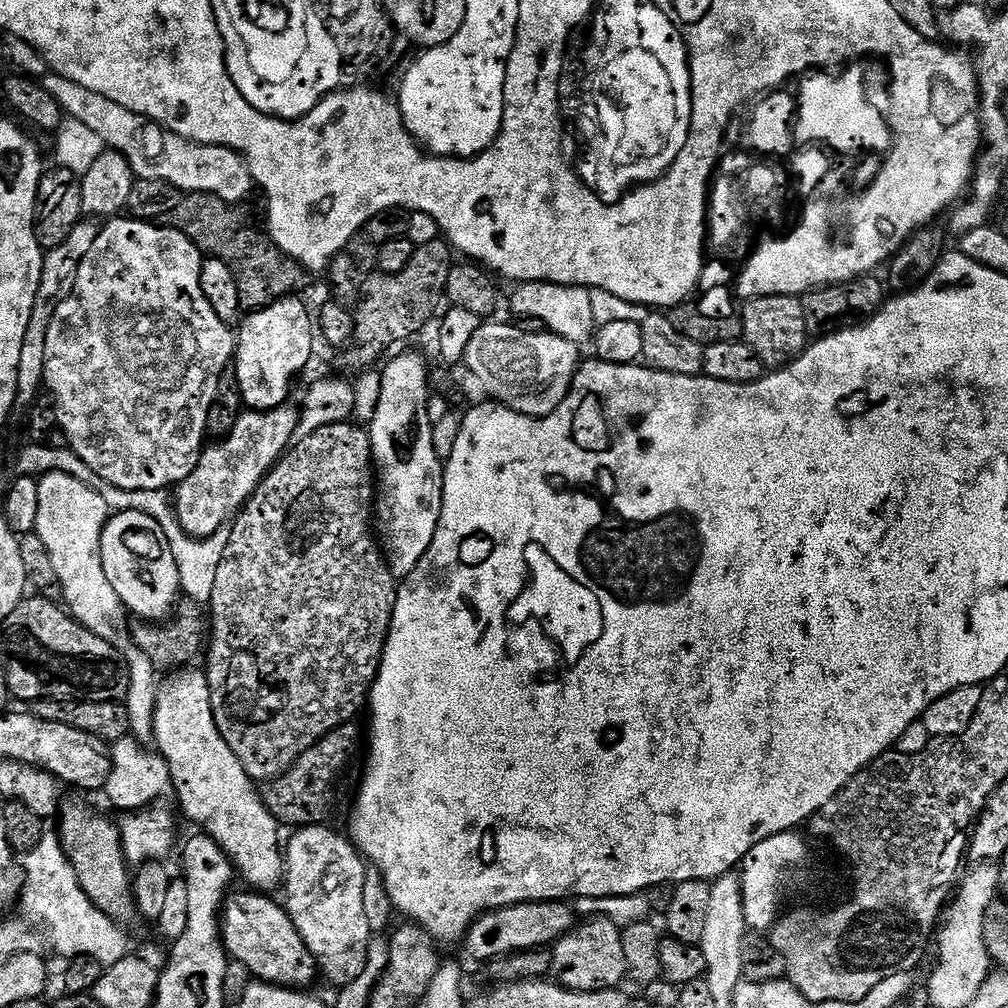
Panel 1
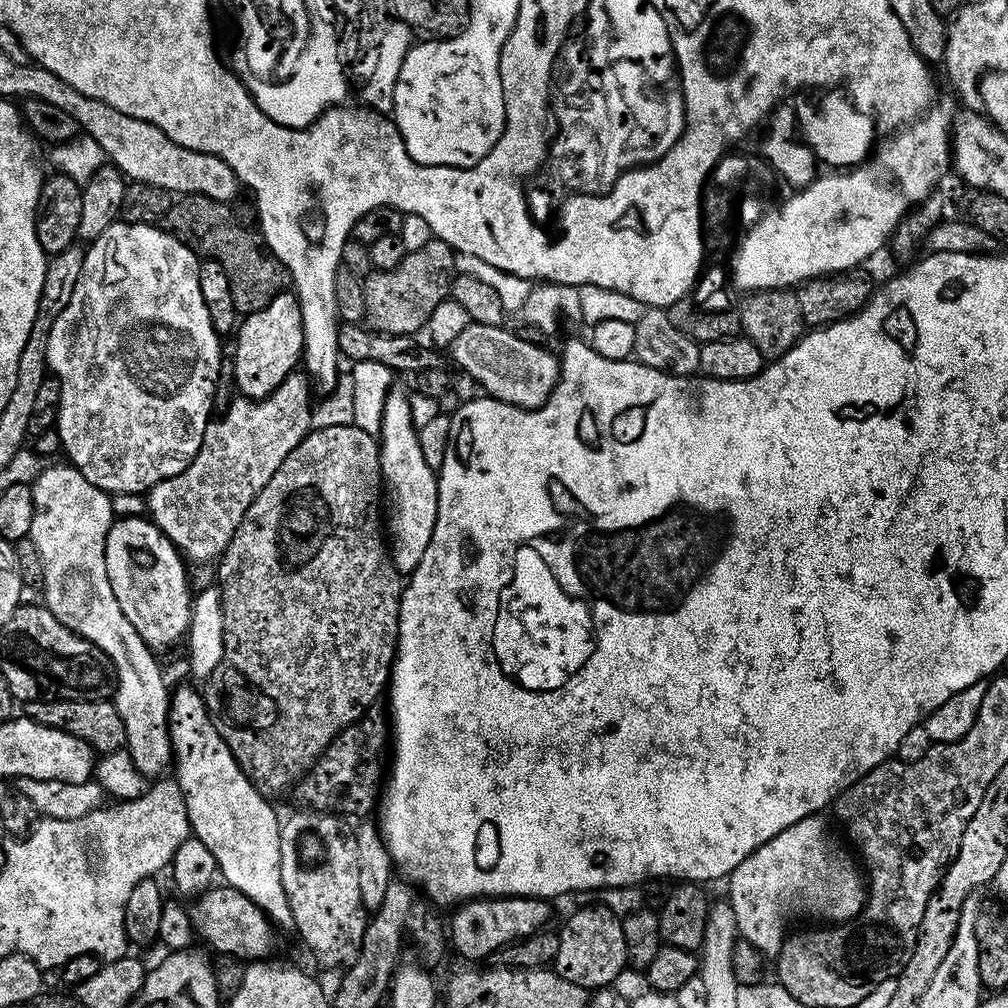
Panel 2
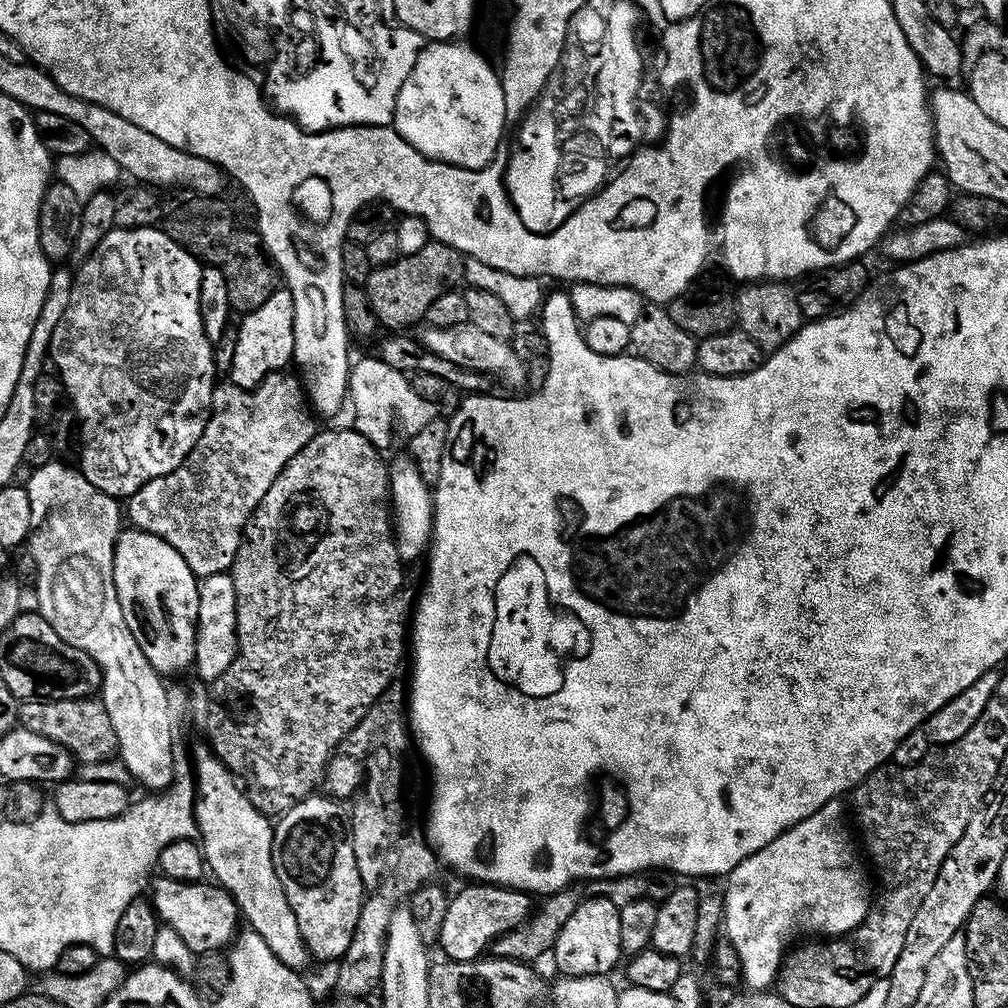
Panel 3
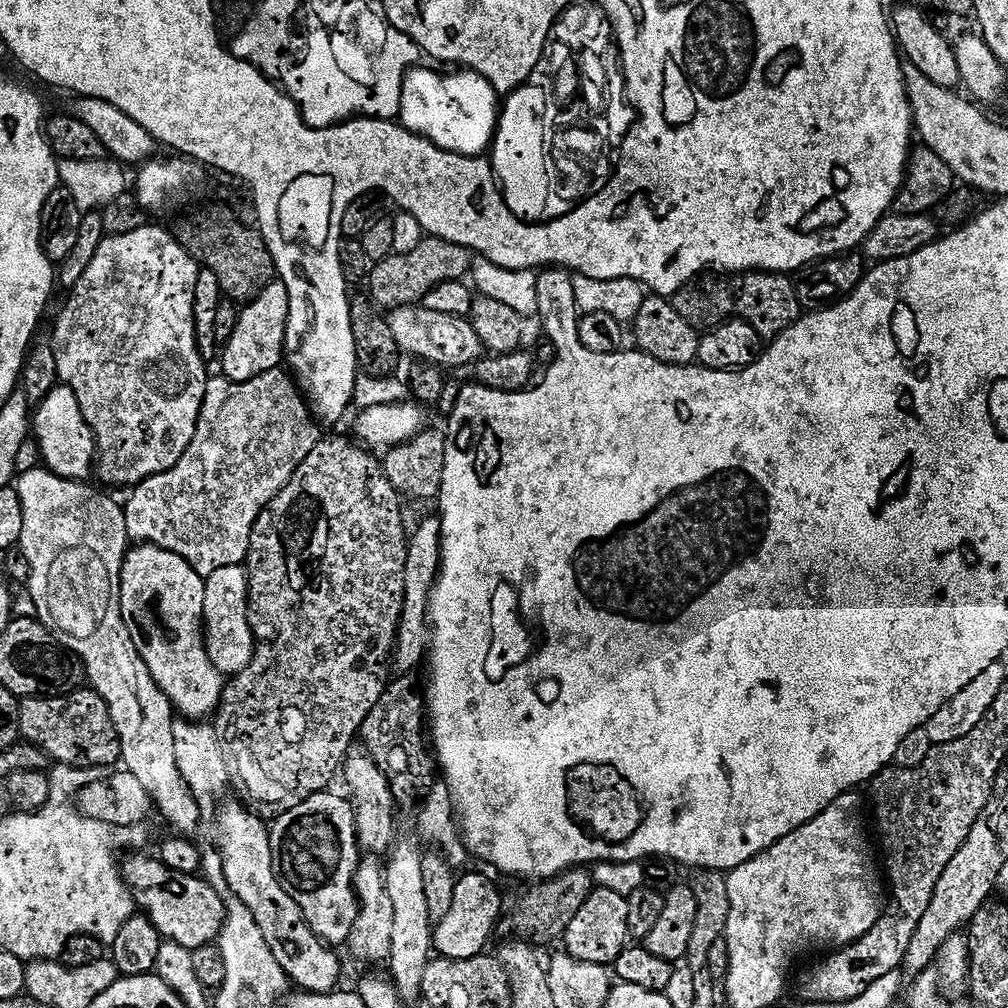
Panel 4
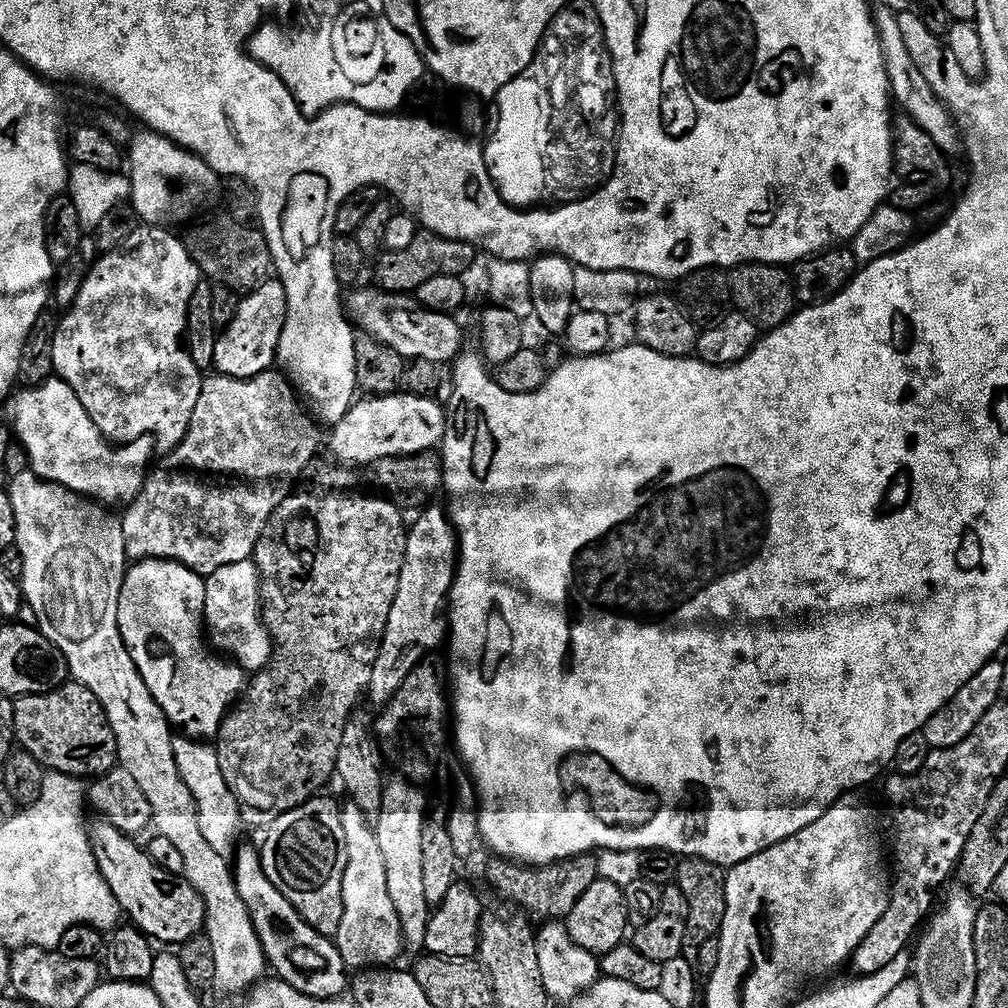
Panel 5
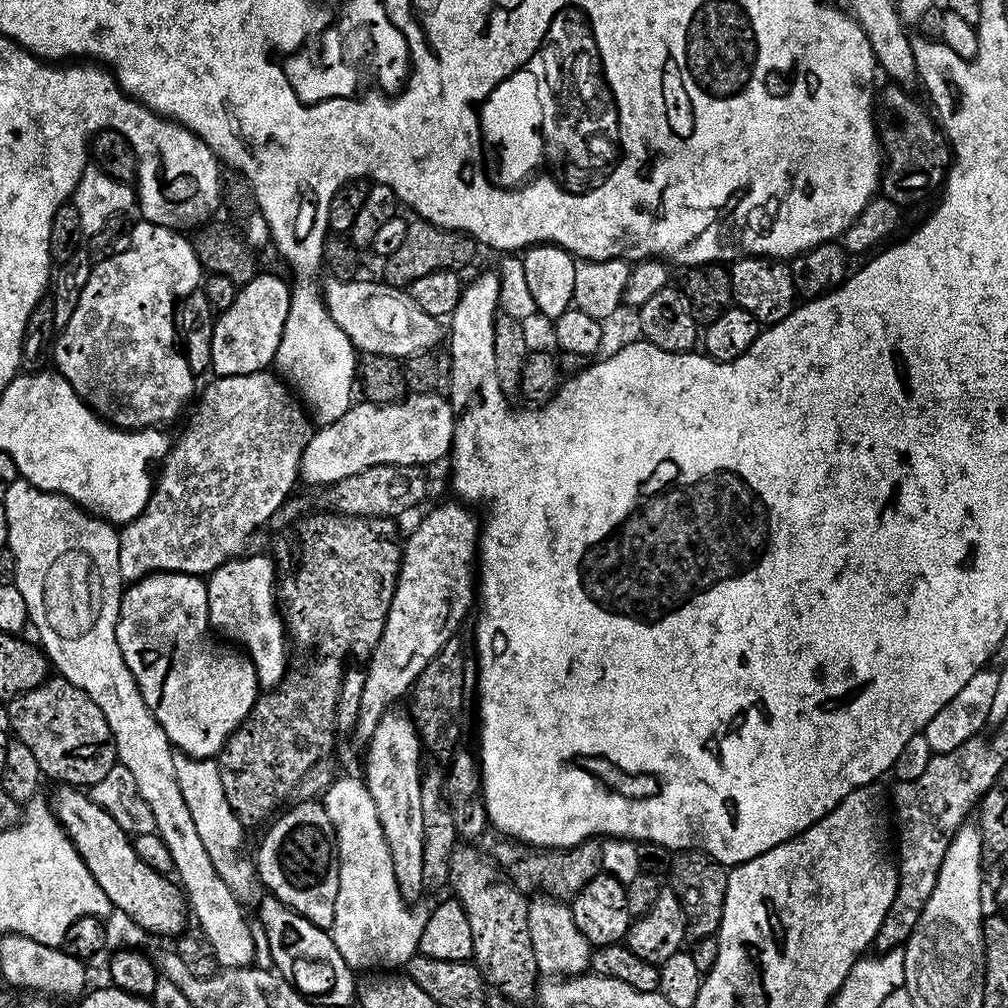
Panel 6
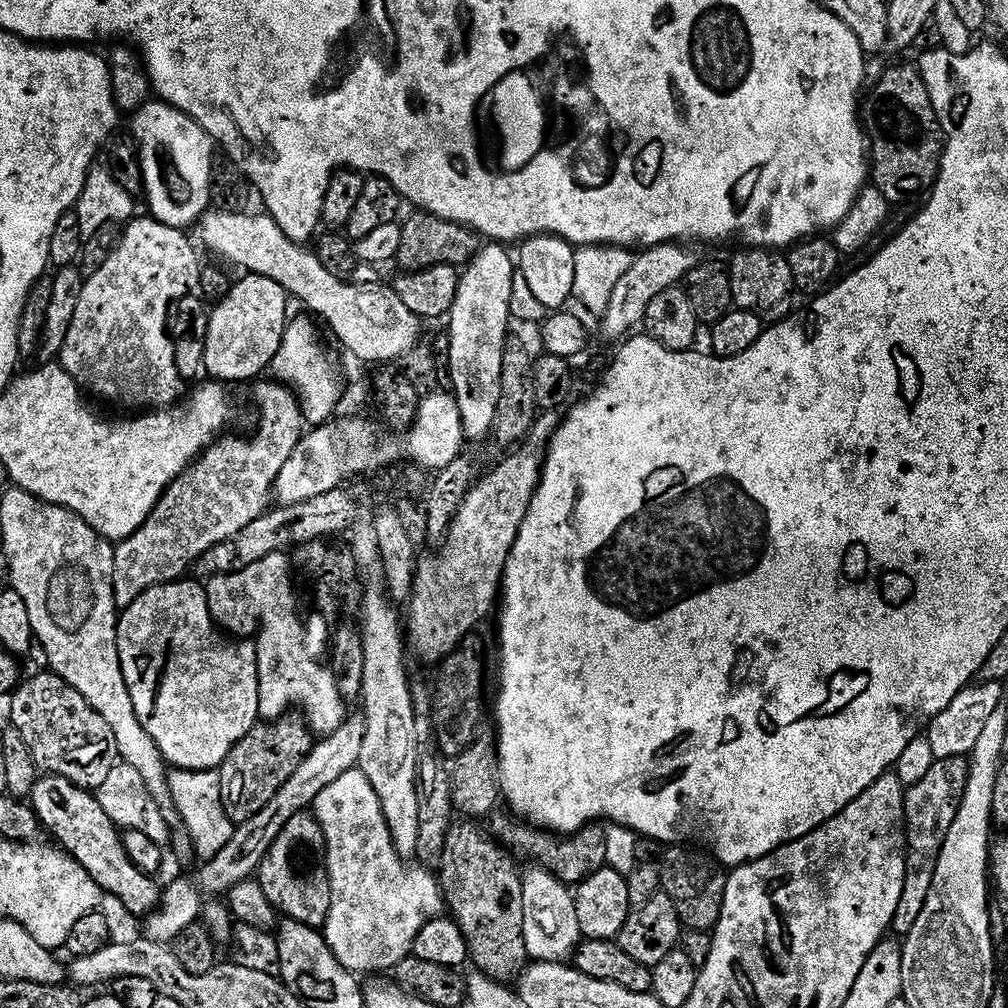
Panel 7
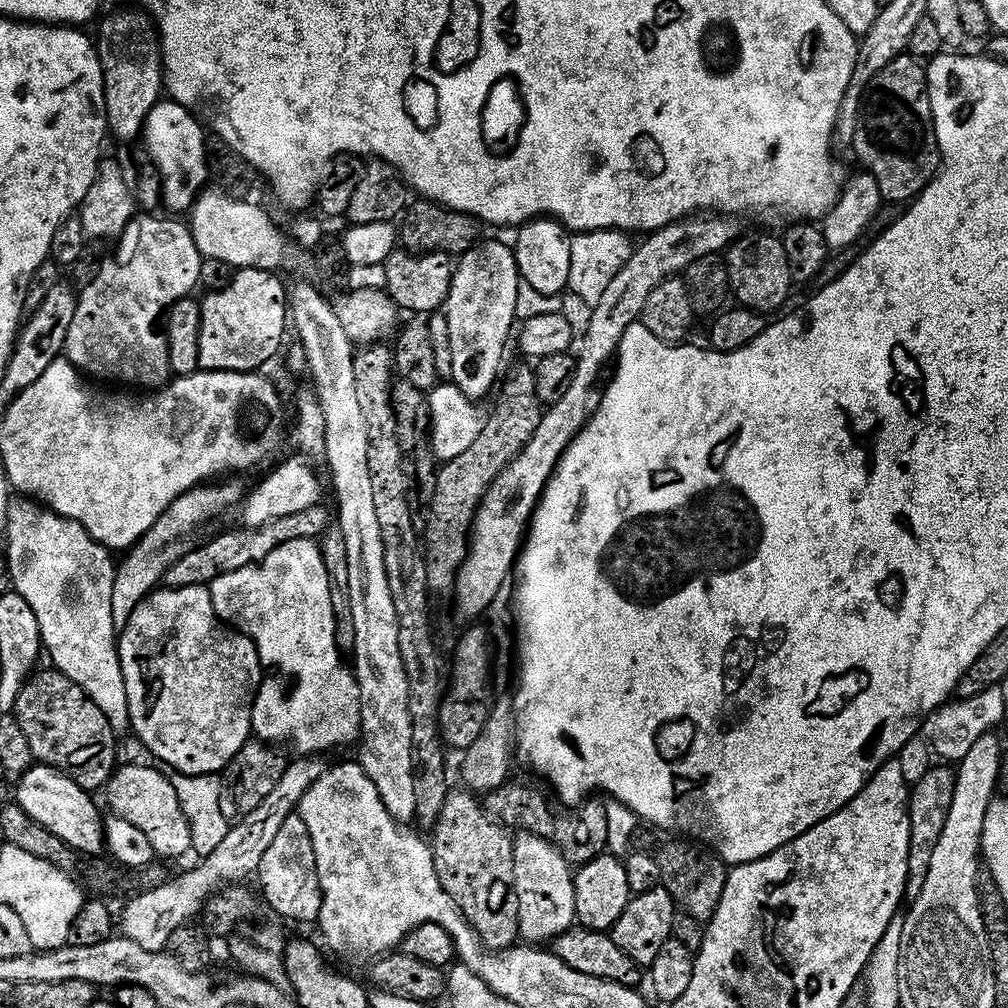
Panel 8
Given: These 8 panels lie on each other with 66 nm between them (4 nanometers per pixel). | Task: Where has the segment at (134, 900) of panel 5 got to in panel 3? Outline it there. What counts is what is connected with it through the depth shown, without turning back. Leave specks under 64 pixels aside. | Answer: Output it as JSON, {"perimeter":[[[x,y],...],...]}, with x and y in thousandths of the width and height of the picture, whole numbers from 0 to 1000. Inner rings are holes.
{"perimeter":[[[152,872],[149,877],[151,900],[158,912],[173,922],[195,949],[203,948],[206,944],[222,944],[231,939],[240,921],[240,910],[234,900],[234,892],[223,881],[210,875],[182,877],[176,873],[158,872]]]}

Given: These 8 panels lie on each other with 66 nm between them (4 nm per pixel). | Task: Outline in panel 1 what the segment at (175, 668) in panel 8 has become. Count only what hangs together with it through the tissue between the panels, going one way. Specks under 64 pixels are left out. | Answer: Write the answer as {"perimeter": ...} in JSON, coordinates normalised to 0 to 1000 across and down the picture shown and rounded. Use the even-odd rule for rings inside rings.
{"perimeter":[[[115,508],[108,511],[101,526],[101,562],[120,599],[140,616],[162,616],[174,604],[180,590],[177,562],[162,526],[147,510]]]}

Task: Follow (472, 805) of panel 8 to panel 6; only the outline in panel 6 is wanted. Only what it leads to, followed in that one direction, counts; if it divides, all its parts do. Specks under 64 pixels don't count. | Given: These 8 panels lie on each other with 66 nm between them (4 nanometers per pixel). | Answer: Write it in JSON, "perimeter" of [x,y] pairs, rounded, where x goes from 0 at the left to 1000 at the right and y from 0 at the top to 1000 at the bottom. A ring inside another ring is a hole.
{"perimeter":[[[472,839],[453,840],[446,855],[446,881],[452,884],[449,885],[451,892],[456,894],[456,898],[460,900],[466,911],[466,927],[470,931],[468,947],[477,968],[487,979],[489,976],[506,995],[524,996],[527,992],[529,995],[533,991],[534,977],[537,975],[538,968],[534,950],[530,950],[530,938],[526,931],[525,890],[511,877],[505,875],[500,866]]]}

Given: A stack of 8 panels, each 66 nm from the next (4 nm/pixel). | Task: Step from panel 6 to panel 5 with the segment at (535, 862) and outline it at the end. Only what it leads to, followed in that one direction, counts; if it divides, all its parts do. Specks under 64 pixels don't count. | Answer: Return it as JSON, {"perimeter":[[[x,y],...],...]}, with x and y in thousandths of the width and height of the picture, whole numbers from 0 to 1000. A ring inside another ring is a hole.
{"perimeter":[[[489,848],[488,854],[480,861],[480,869],[501,889],[505,898],[523,907],[532,915],[563,914],[565,903],[573,899],[577,887],[595,872],[591,849],[571,849],[568,853],[555,853],[553,857],[525,859],[501,853],[499,849]],[[536,913],[536,914],[535,914]]]}

